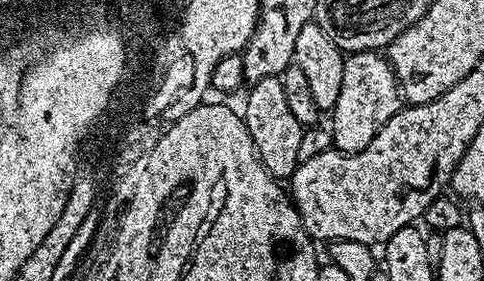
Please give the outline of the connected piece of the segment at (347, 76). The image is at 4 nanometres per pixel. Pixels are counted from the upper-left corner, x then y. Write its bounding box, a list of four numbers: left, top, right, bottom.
[328,51,404,155]

